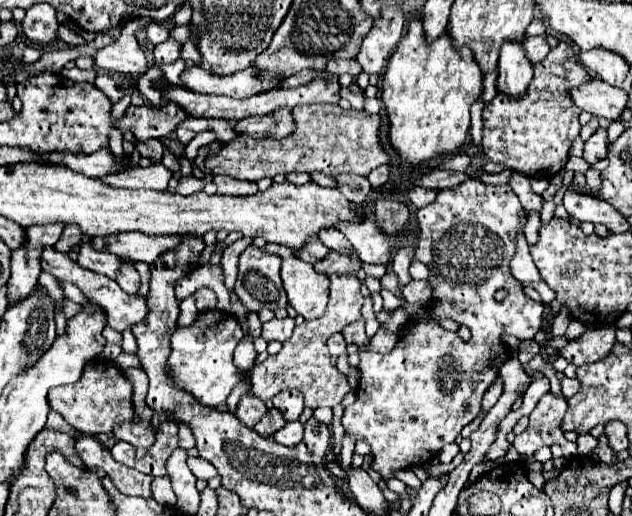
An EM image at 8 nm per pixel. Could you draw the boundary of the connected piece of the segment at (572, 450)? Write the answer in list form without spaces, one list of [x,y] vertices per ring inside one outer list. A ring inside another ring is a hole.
[[[546,392],[536,408],[530,414],[528,428],[516,436],[512,446],[518,450],[518,454],[532,456],[542,446],[560,444],[564,458],[576,456],[576,444],[568,442],[560,430],[562,414],[566,414],[566,400],[560,396],[554,396],[552,392]]]

